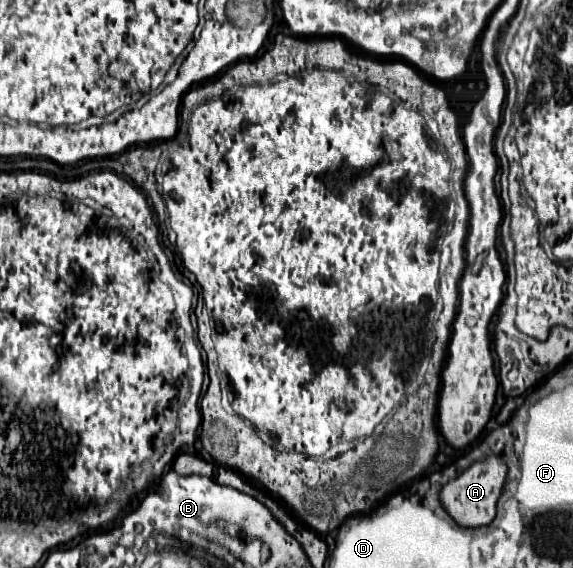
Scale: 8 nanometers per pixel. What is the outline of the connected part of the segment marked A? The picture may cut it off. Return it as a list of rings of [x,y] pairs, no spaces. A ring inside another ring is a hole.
[[[489,457],[489,459],[481,459],[473,463],[471,471],[469,469],[463,471],[455,481],[447,483],[441,489],[443,507],[463,527],[481,527],[491,523],[495,517],[495,503],[505,483],[505,473],[507,473],[507,467],[497,457]]]

